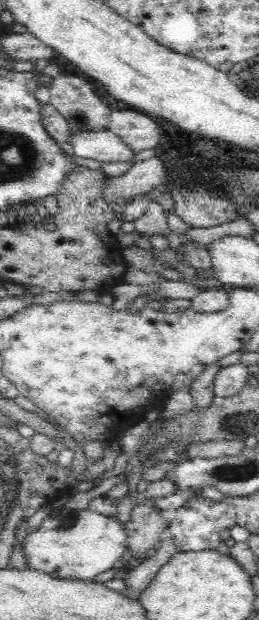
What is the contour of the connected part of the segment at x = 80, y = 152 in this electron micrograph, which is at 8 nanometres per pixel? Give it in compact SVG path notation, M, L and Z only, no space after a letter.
M110 131L102 134L72 135L71 141L73 154L80 159L92 159L103 165L126 163L128 167L139 163L138 152Z

